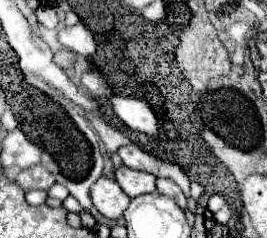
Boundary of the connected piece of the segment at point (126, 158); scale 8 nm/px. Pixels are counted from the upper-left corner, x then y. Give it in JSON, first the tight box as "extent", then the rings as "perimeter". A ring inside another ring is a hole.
{"extent":[117,145,189,197],"perimeter":[[[137,145],[121,147],[117,153],[119,153],[119,157],[123,159],[123,163],[129,169],[141,169],[141,171],[147,171],[147,173],[151,173],[155,177],[171,177],[183,189],[183,193],[189,197],[189,179],[179,169],[179,165],[161,161],[161,159],[157,159],[157,157],[145,153],[145,151],[141,151]]]}

